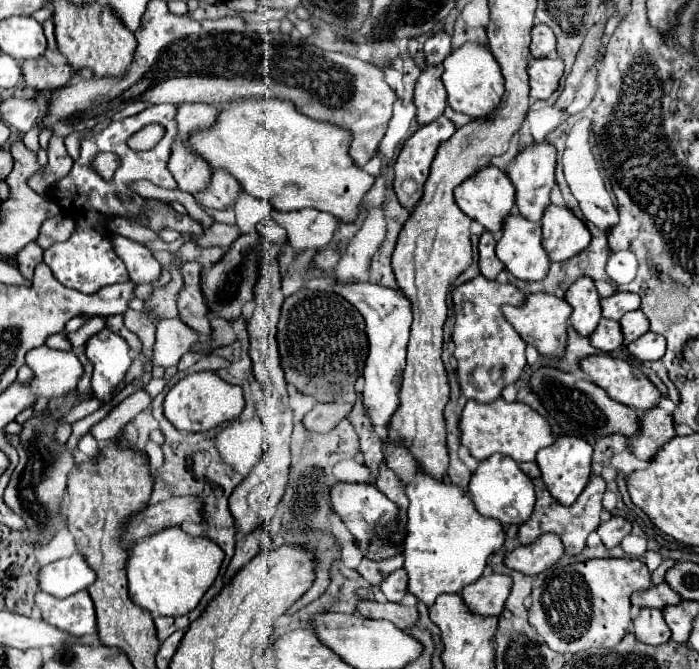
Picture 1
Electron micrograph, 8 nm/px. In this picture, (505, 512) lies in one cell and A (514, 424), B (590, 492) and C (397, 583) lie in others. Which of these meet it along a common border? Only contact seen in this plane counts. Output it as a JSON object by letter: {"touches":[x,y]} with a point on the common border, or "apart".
{"A":{"touches":[503,456]},"B":{"touches":[534,504]},"C":"apart"}

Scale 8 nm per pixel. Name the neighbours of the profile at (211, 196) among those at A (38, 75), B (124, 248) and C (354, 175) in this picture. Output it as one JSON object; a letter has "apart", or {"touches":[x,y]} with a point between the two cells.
{"A":"apart","B":"apart","C":{"touches":[230,173]}}

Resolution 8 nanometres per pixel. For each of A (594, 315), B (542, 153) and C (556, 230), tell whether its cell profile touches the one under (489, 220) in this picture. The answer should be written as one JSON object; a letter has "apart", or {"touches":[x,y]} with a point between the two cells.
{"A":"apart","B":{"touches":[514,187]},"C":"apart"}

